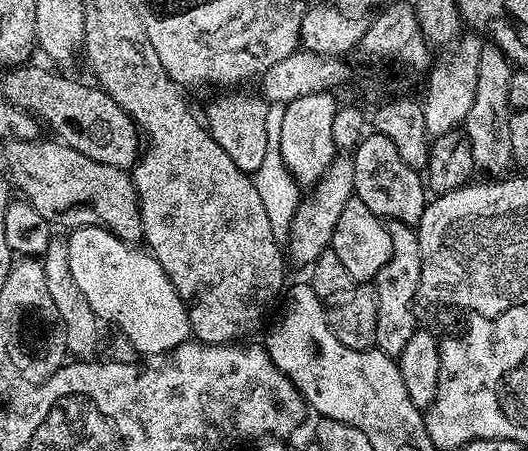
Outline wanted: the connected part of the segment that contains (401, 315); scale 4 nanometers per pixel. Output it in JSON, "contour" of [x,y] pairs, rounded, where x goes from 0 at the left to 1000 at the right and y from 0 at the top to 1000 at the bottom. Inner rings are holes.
{"contour":[[[741,490],[733,497],[735,519],[741,523],[741,565],[722,601],[716,601],[705,630],[710,634],[710,654],[716,663],[716,718],[710,734],[714,772],[720,772],[735,792],[756,794],[769,769],[771,754],[792,725],[784,694],[784,663],[797,643],[797,539],[790,510],[759,490]]]}

